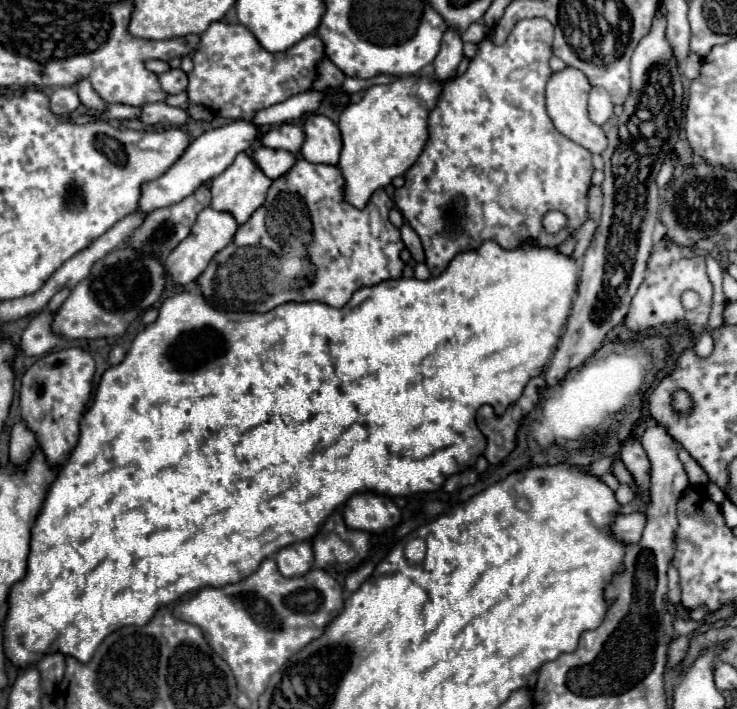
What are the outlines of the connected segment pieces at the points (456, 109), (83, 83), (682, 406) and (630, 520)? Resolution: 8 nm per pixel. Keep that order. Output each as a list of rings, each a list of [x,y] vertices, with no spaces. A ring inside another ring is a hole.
[[[526,18],[526,20],[520,20],[512,28],[512,32],[510,32],[510,36],[506,38],[504,44],[496,44],[488,36],[482,42],[478,42],[478,52],[470,60],[468,70],[462,76],[456,76],[454,80],[444,82],[442,94],[440,94],[436,106],[432,108],[432,112],[428,116],[428,142],[426,142],[420,158],[416,160],[416,164],[404,174],[406,184],[394,192],[396,206],[400,208],[400,212],[404,214],[404,218],[408,220],[408,224],[416,230],[416,234],[420,236],[420,240],[424,244],[424,250],[426,250],[426,266],[430,268],[430,274],[432,276],[440,276],[444,272],[444,268],[450,264],[450,260],[458,252],[464,252],[464,250],[470,250],[470,248],[476,250],[486,240],[492,240],[492,242],[500,244],[504,250],[514,250],[514,248],[522,246],[528,240],[536,242],[542,248],[560,246],[570,236],[570,232],[574,228],[578,228],[588,218],[588,190],[592,186],[590,178],[592,178],[592,172],[594,172],[592,162],[590,162],[592,154],[586,148],[582,148],[580,144],[576,144],[570,138],[566,138],[564,134],[560,134],[554,128],[552,120],[548,118],[546,106],[544,106],[544,86],[546,86],[548,76],[552,74],[552,70],[548,66],[548,60],[552,56],[552,38],[554,38],[554,28],[552,28],[552,24],[548,20],[544,20],[544,18]],[[548,210],[560,210],[560,212],[568,214],[568,228],[564,228],[556,236],[546,234],[544,228],[542,228],[542,216]]]
[[[86,78],[78,80],[78,82],[74,84],[74,90],[76,90],[78,98],[82,100],[82,104],[84,104],[86,108],[90,108],[92,112],[98,112],[98,110],[104,110],[104,108],[106,108],[106,102],[92,90],[90,80],[86,80]]]
[[[674,390],[672,392],[672,408],[680,416],[688,416],[692,410],[692,396],[686,390]]]
[[[628,514],[616,516],[612,522],[612,536],[622,544],[636,544],[642,536],[642,524],[646,522],[644,514]]]

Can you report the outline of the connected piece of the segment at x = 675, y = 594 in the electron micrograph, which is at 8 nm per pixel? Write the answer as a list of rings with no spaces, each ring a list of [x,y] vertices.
[[[670,566],[668,570],[669,587],[668,587],[668,601],[674,605],[681,603],[681,588],[679,585],[678,571]]]

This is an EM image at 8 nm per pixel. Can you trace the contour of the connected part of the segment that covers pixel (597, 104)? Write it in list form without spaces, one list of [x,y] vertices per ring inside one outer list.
[[[592,88],[590,90],[590,100],[588,100],[588,116],[594,124],[602,126],[608,122],[608,118],[614,114],[614,104],[608,96],[608,92],[604,92],[604,88]]]

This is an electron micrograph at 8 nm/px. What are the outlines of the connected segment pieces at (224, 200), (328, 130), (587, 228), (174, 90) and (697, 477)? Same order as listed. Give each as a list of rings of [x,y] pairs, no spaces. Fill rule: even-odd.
[[[240,152],[236,156],[236,160],[210,182],[210,192],[212,192],[210,208],[218,210],[218,212],[228,212],[234,216],[234,220],[238,224],[246,224],[248,218],[252,216],[252,212],[256,208],[260,208],[260,204],[264,204],[264,196],[266,196],[270,184],[272,184],[272,180],[268,176],[264,176],[264,172],[254,164],[254,160],[246,152]]]
[[[310,114],[302,130],[304,130],[302,158],[314,164],[338,164],[342,138],[338,126],[330,118],[322,114]]]
[[[588,218],[578,230],[572,232],[572,238],[576,240],[576,246],[574,246],[574,252],[572,252],[572,260],[576,260],[576,262],[582,260],[582,256],[584,256],[588,244],[590,244],[590,240],[592,240],[596,228],[598,228],[598,222],[592,220],[592,218]]]
[[[180,68],[158,74],[158,80],[160,80],[160,86],[162,86],[162,90],[164,90],[166,94],[180,94],[180,92],[184,92],[186,86],[188,86],[186,74],[184,74]]]
[[[678,448],[678,458],[686,466],[686,472],[688,472],[688,478],[690,478],[692,486],[704,486],[704,484],[708,484],[708,478],[704,476],[704,470],[692,460],[692,456],[688,456],[688,452],[684,452],[684,448]]]

